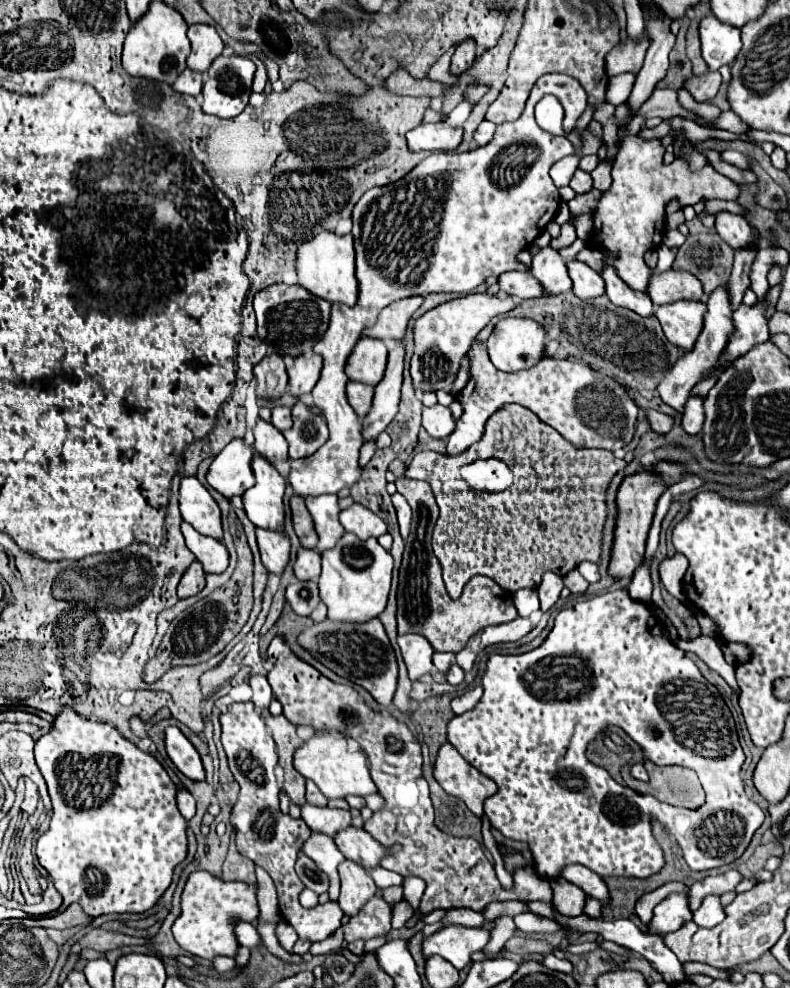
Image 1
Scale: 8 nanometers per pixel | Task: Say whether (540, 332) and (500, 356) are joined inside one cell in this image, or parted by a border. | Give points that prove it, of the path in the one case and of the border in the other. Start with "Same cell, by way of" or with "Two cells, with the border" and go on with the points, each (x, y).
Same cell, by way of (519, 340)

